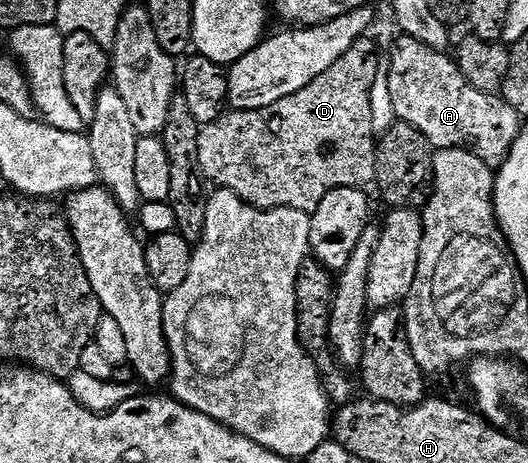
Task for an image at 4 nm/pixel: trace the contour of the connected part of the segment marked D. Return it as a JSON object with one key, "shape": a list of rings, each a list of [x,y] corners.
{"shape":[[[364,37],[345,53],[335,64],[329,66],[325,73],[321,73],[311,84],[306,85],[300,92],[292,96],[283,97],[276,104],[268,105],[261,109],[252,111],[228,110],[217,121],[202,124],[199,128],[199,140],[197,141],[197,153],[199,154],[199,169],[203,172],[204,180],[215,182],[216,188],[224,191],[237,193],[246,203],[259,207],[262,211],[268,211],[274,207],[288,207],[298,211],[314,213],[317,205],[321,205],[321,197],[338,187],[366,188],[366,183],[374,184],[375,177],[375,153],[377,150],[377,128],[373,121],[373,109],[371,108],[371,94],[377,77],[381,74],[381,63],[379,67],[379,47],[371,40],[371,37]]]}

